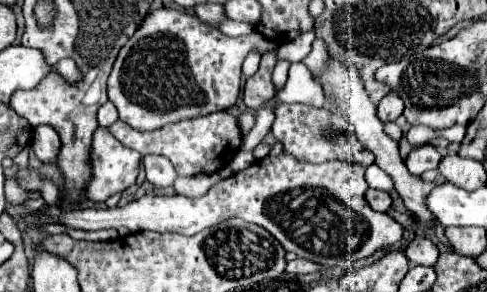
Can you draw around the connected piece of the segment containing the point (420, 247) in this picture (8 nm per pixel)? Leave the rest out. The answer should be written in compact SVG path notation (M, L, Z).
M414 238L406 248L408 260L418 266L434 266L438 260L438 254L440 252L430 238Z

